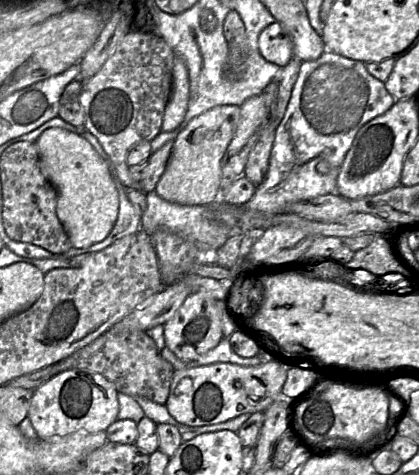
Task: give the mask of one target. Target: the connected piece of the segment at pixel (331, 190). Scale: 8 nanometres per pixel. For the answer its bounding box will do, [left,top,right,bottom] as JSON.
[238,51,395,214]

